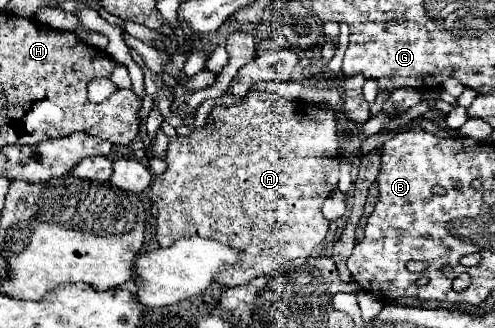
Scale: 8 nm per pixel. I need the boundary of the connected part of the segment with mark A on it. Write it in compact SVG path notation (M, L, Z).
M247 100L235 104L235 106L215 106L203 128L197 128L193 134L189 136L173 136L167 148L167 170L155 178L153 186L151 186L151 196L153 202L157 204L157 242L161 246L173 246L177 240L181 238L189 238L189 236L201 236L201 238L213 238L223 242L229 248L239 250L239 258L237 264L233 264L233 268L221 268L221 272L217 272L217 282L221 286L239 286L245 284L253 278L259 278L263 274L269 272L281 272L285 270L285 266L291 260L305 260L311 256L313 248L319 246L325 238L329 228L329 220L321 214L321 206L325 202L325 198L337 188L337 176L339 176L339 160L337 156L325 156L325 154L339 154L339 144L279 144L279 138L275 140L271 132L257 132L255 124L253 124L253 132L247 132L247 140L245 140L245 120L247 120Z

